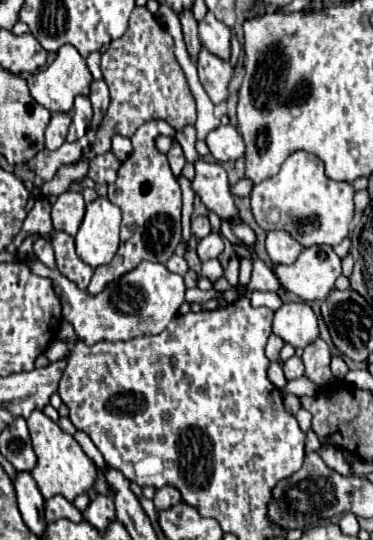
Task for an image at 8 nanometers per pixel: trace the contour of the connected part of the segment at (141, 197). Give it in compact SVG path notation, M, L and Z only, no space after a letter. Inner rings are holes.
M159 119L141 125L131 137L131 155L121 163L117 181L109 185L109 201L115 203L123 213L121 245L109 265L101 265L95 269L91 285L87 289L91 295L101 293L107 283L119 279L123 273L129 273L145 259L155 263L167 263L167 259L181 243L181 189L167 165L167 155L161 153L155 145L159 135L173 137L175 129L171 129L171 125Z

